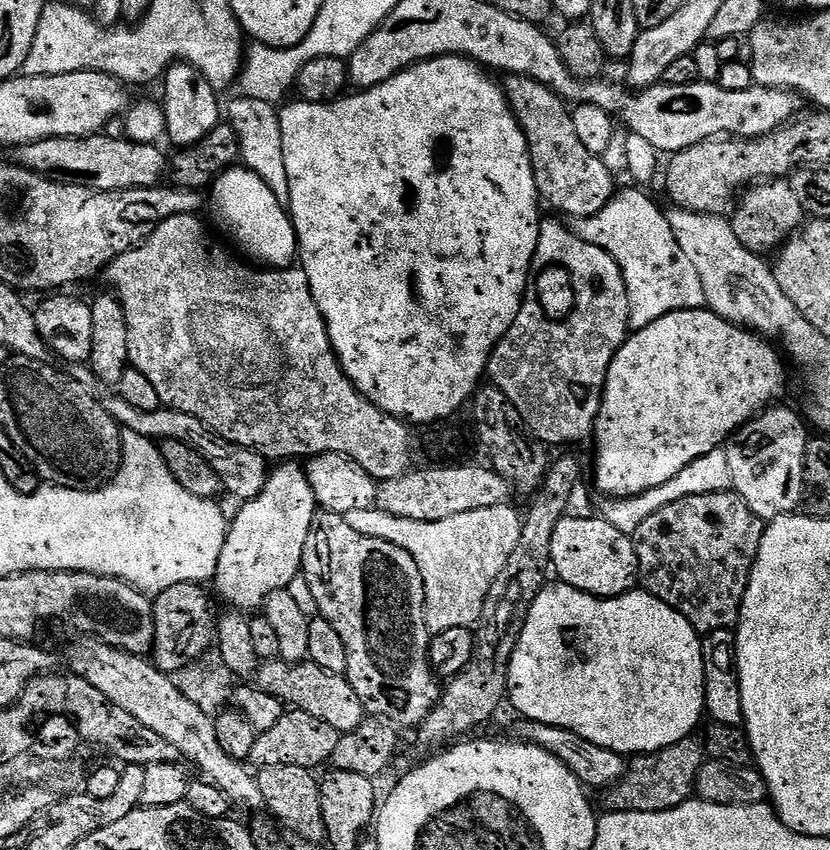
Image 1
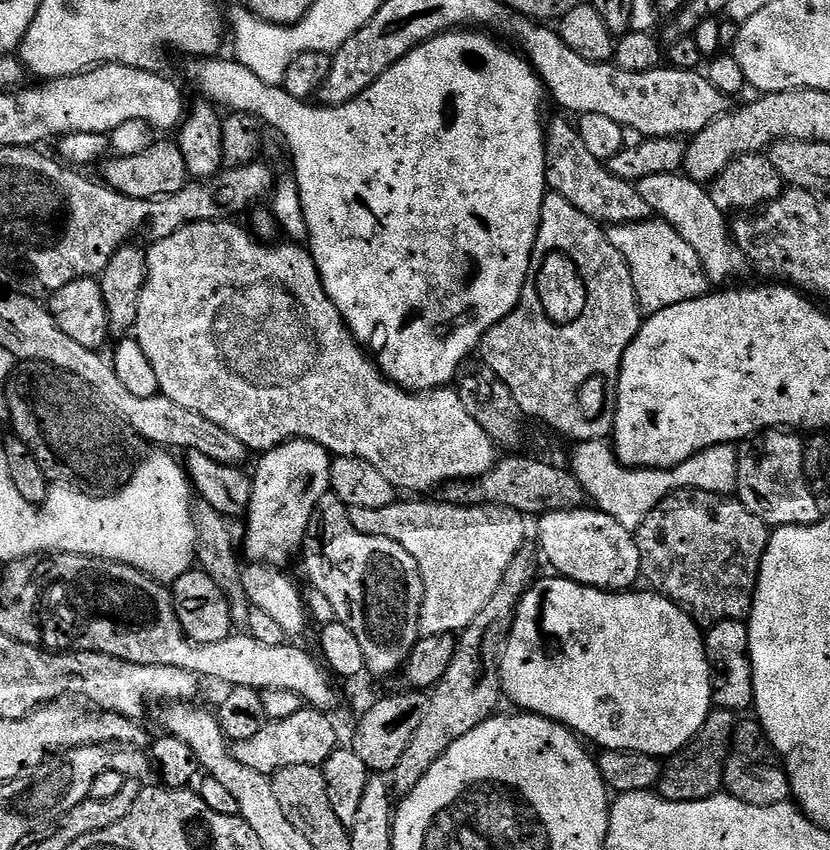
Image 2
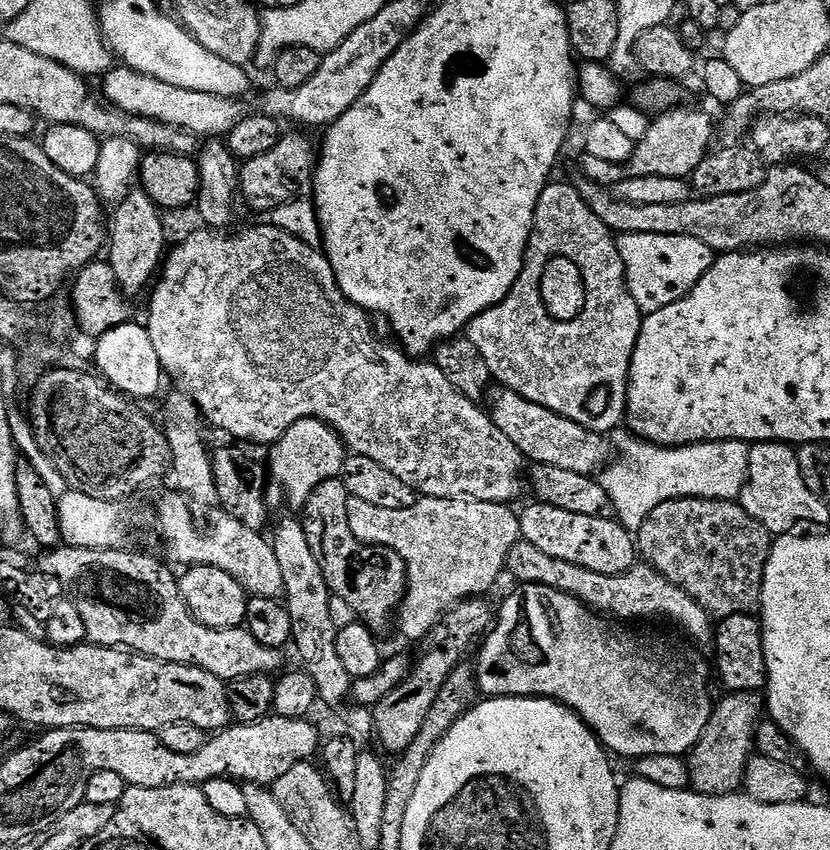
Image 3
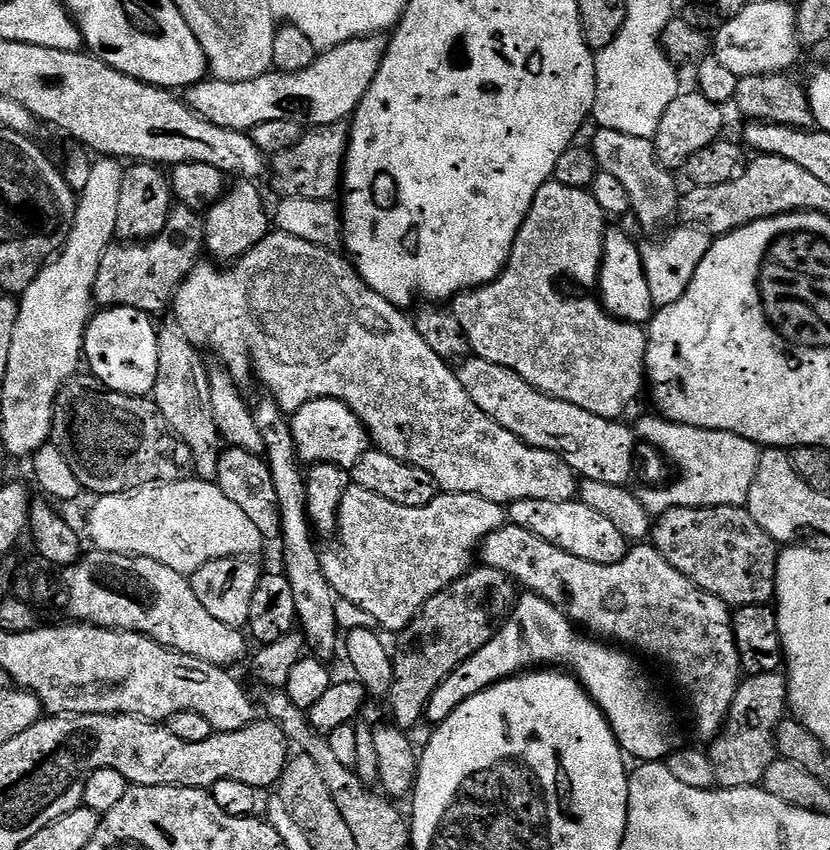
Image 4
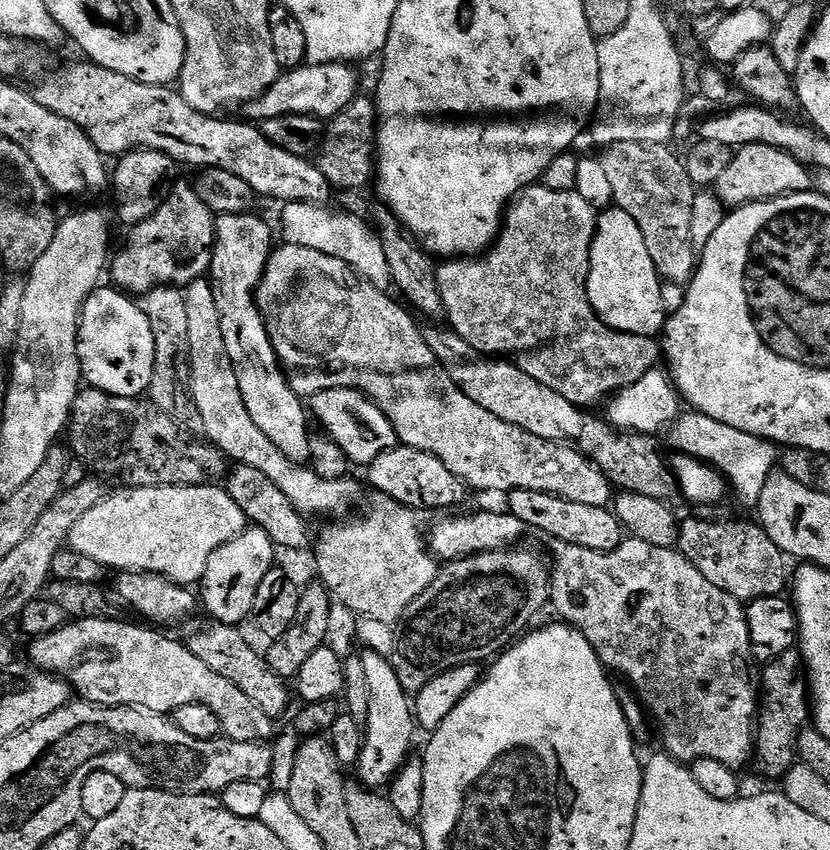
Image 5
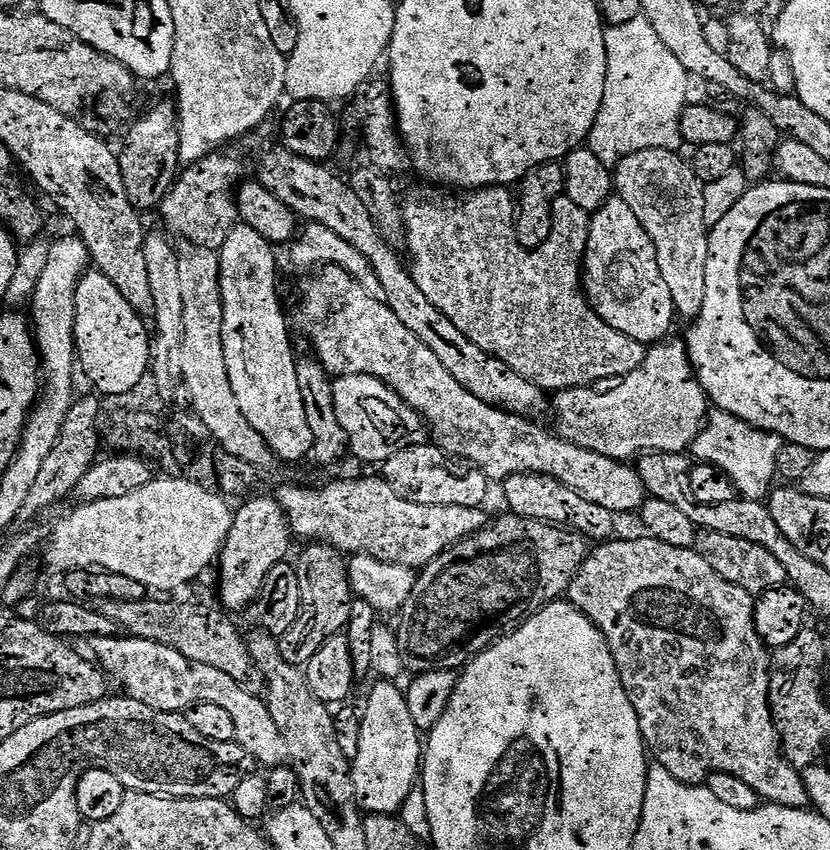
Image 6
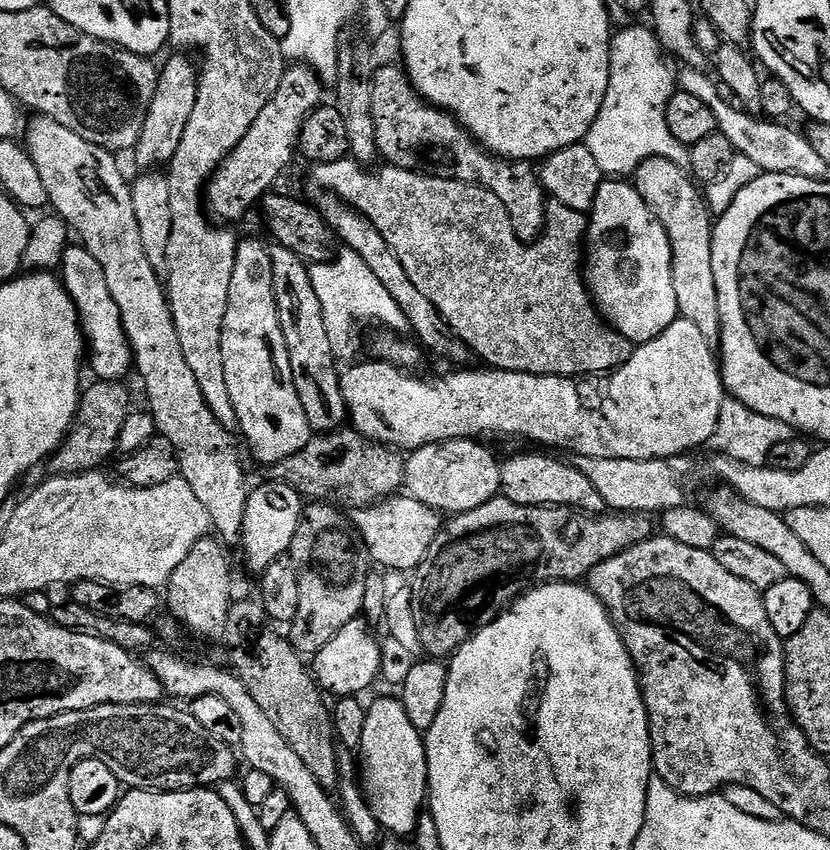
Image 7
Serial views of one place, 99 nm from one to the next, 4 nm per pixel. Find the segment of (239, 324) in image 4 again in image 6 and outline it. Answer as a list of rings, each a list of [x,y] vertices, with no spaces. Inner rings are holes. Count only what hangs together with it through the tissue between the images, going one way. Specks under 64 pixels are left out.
[[[329,264],[313,271],[309,276],[312,277],[305,282],[304,297],[300,300],[300,328],[308,335],[308,340],[316,351],[313,352],[315,359],[320,361],[329,376],[335,378],[366,374],[378,378],[423,418],[436,447],[443,448],[449,457],[459,458],[480,468],[488,475],[489,481],[503,482],[514,474],[537,472],[550,478],[558,478],[566,486],[578,490],[584,498],[590,498],[590,502],[598,502],[598,506],[603,506],[606,510],[617,514],[639,513],[646,493],[640,473],[631,463],[615,460],[610,454],[601,451],[574,446],[555,431],[547,432],[546,429],[539,428],[535,419],[504,412],[501,408],[474,398],[474,394],[470,394],[470,390],[466,390],[462,382],[455,380],[450,375],[450,370],[446,370],[446,366],[438,362],[434,350],[430,350],[430,346],[426,346],[426,342],[418,338],[418,334],[406,330],[406,325],[398,319],[398,314],[394,314],[394,310],[390,310],[380,296],[371,296],[346,269]]]

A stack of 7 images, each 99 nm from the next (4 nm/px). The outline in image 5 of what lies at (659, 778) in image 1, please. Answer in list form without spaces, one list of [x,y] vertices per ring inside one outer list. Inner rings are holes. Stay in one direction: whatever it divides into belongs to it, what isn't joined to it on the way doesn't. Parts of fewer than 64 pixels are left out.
[[[799,651],[783,652],[762,668],[762,703],[756,725],[754,765],[764,776],[779,781],[797,763],[796,747],[800,731],[810,720],[810,685],[806,665]]]

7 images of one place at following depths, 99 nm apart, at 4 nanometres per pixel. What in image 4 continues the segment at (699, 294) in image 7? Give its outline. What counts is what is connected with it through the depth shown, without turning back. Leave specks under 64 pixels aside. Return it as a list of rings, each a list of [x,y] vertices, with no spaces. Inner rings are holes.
[[[596,128],[593,131],[590,147],[599,171],[614,174],[622,182],[622,190],[628,195],[631,215],[644,228],[660,228],[668,219],[675,217],[682,195],[676,189],[676,180],[669,169],[664,168],[656,157],[656,146],[652,140],[634,138],[634,134],[618,134],[618,130]]]

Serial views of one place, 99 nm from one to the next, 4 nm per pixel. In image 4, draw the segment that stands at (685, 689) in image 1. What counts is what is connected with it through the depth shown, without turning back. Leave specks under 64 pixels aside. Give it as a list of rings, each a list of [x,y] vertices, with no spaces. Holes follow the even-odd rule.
[[[521,595],[494,638],[490,638],[478,654],[466,658],[466,662],[462,662],[462,666],[453,670],[434,690],[428,703],[427,723],[435,726],[446,722],[459,704],[512,676],[533,670],[567,670],[580,681],[588,691],[588,697],[602,710],[620,748],[631,759],[633,756],[633,761],[660,762],[671,756],[678,748],[672,737],[676,728],[672,725],[667,706],[656,697],[647,674],[640,669],[641,661],[619,647],[579,634],[584,635],[568,617],[546,602],[546,598]]]

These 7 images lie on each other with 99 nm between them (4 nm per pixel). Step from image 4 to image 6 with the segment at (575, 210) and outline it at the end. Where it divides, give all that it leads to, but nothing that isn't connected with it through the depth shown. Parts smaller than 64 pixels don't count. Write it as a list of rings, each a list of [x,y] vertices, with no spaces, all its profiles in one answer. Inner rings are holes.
[[[497,186],[468,190],[463,194],[452,194],[456,196],[424,196],[421,200],[405,199],[403,201],[404,234],[406,249],[408,248],[409,252],[407,255],[410,257],[410,271],[414,282],[418,282],[418,290],[422,290],[422,294],[426,294],[426,298],[430,298],[430,302],[434,302],[434,306],[438,306],[438,310],[442,310],[442,314],[446,314],[446,318],[450,318],[450,322],[454,322],[454,326],[458,326],[458,330],[462,330],[462,334],[466,334],[466,338],[470,338],[470,342],[474,342],[474,346],[482,346],[482,350],[486,350],[486,354],[506,362],[506,366],[510,366],[510,370],[518,370],[518,374],[522,374],[522,378],[534,382],[538,387],[543,388],[545,393],[555,394],[564,392],[568,388],[596,386],[601,383],[599,380],[612,382],[638,370],[638,366],[642,366],[642,362],[648,356],[648,348],[642,342],[635,341],[634,338],[627,337],[626,334],[614,330],[613,326],[607,325],[591,307],[588,297],[585,295],[582,273],[585,271],[587,240],[591,228],[590,214],[586,210],[582,210],[582,206],[570,202],[568,196],[559,196],[552,206],[550,238],[546,238],[546,242],[540,248],[524,248],[516,237],[518,204],[513,193],[511,196],[508,192],[511,191],[507,187]]]

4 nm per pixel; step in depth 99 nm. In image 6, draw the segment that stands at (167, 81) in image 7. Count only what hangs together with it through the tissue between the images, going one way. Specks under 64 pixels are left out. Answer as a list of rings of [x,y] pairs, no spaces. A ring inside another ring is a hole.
[[[172,102],[156,104],[140,121],[138,120],[127,129],[129,132],[124,140],[124,149],[119,149],[118,152],[122,182],[126,182],[126,194],[137,210],[156,210],[182,171],[177,105]]]

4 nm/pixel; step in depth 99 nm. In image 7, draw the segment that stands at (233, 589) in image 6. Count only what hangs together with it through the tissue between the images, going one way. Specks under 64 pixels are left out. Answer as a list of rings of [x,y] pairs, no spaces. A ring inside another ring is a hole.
[[[263,482],[251,489],[248,494],[242,549],[250,567],[256,574],[262,574],[273,562],[281,559],[291,549],[294,534],[306,507],[299,492],[288,484]]]

